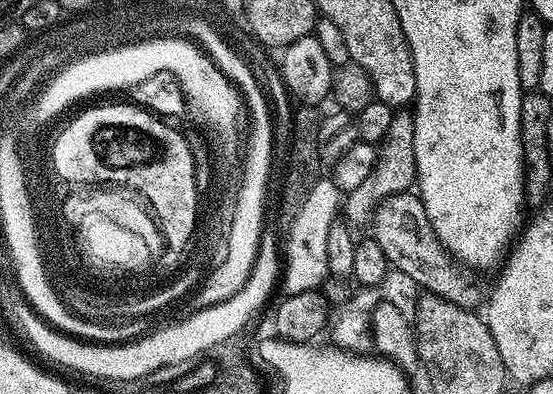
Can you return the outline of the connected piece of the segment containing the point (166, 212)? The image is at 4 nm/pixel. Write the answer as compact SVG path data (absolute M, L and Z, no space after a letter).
M110 108L110 109L94 109L88 116L82 116L81 121L74 125L72 129L67 130L67 133L61 136L64 141L59 143L59 148L56 152L56 160L59 163L58 168L60 172L66 173L69 179L77 179L80 183L87 183L87 181L97 181L97 183L103 183L107 179L110 179L116 187L123 187L128 185L131 189L136 189L145 200L151 204L149 206L150 212L153 214L154 220L158 224L159 233L163 237L164 246L168 250L171 249L183 249L187 244L192 244L195 237L194 227L197 224L197 218L201 213L201 189L198 185L195 186L195 157L191 154L191 149L187 146L187 141L174 129L162 116L158 116L150 111L146 111L143 115L138 113L135 109L131 108Z

